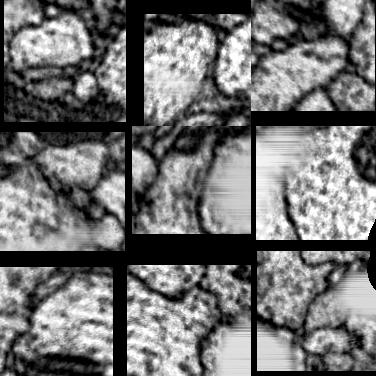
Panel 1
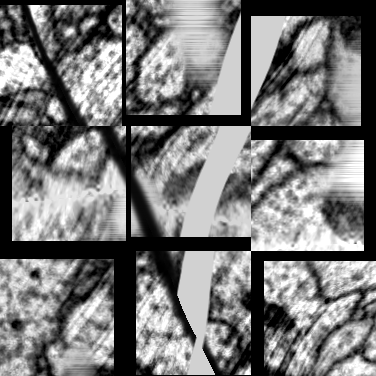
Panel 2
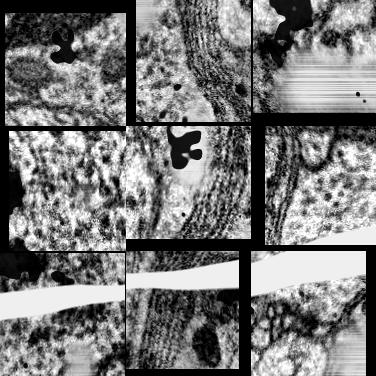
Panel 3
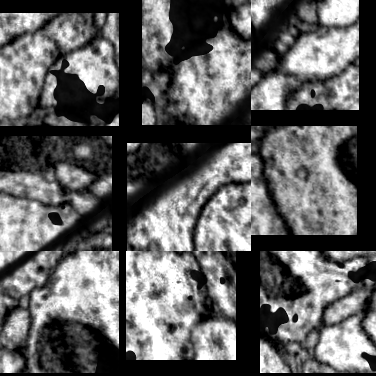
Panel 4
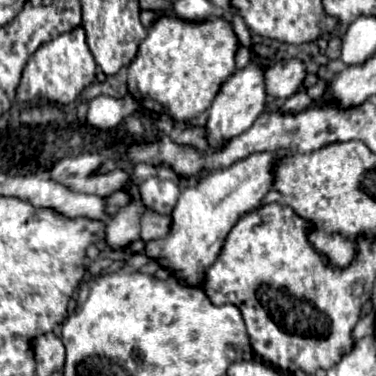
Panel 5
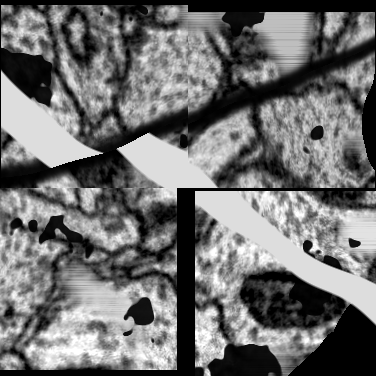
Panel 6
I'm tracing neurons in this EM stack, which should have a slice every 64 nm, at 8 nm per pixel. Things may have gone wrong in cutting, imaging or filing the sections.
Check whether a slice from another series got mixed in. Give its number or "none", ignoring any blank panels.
3

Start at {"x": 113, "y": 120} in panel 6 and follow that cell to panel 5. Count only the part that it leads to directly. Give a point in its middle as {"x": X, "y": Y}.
{"x": 116, "y": 87}

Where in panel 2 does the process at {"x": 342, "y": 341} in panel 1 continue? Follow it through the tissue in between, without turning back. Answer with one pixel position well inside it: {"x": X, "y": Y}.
{"x": 358, "y": 375}

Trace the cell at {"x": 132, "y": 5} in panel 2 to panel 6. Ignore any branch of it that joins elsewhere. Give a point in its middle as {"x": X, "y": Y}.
{"x": 169, "y": 13}

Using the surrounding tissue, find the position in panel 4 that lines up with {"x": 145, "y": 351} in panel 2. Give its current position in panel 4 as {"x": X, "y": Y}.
{"x": 100, "y": 317}

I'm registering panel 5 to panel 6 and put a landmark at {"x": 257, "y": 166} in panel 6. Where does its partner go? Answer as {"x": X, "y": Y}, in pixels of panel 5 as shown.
{"x": 263, "y": 215}

